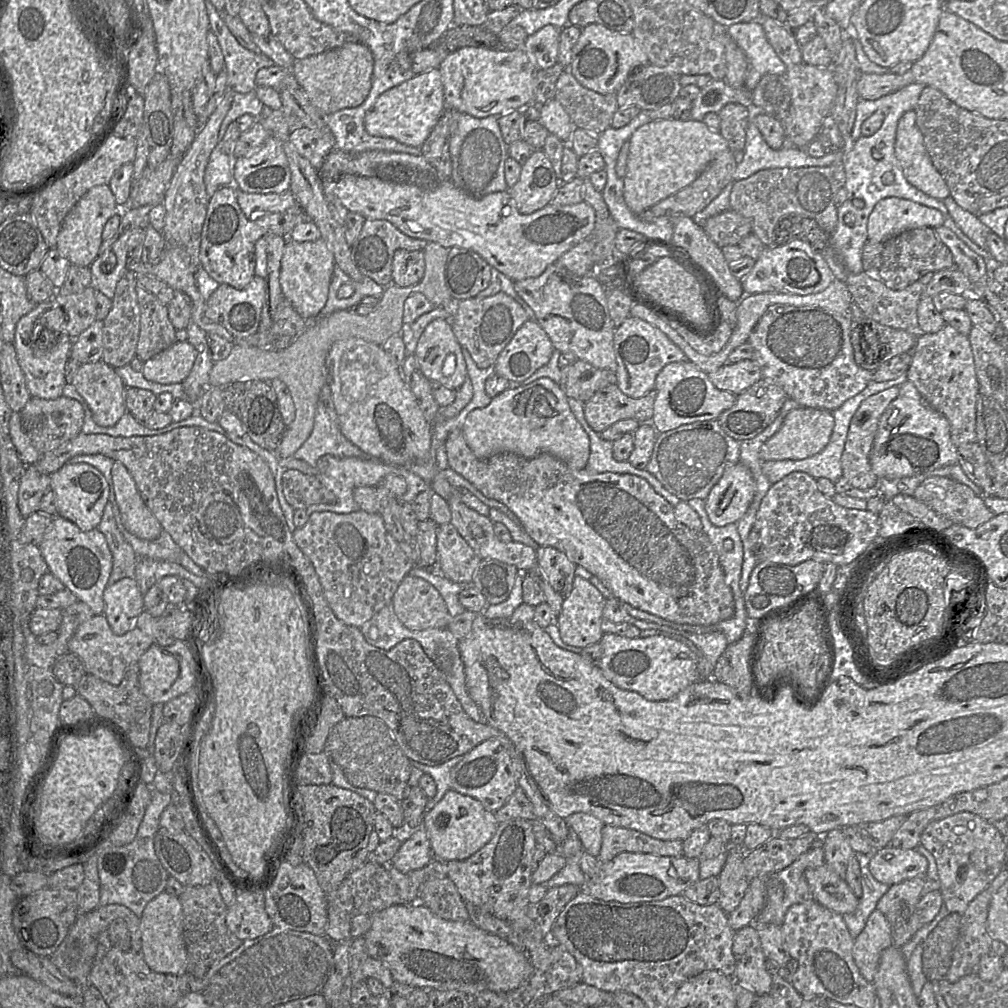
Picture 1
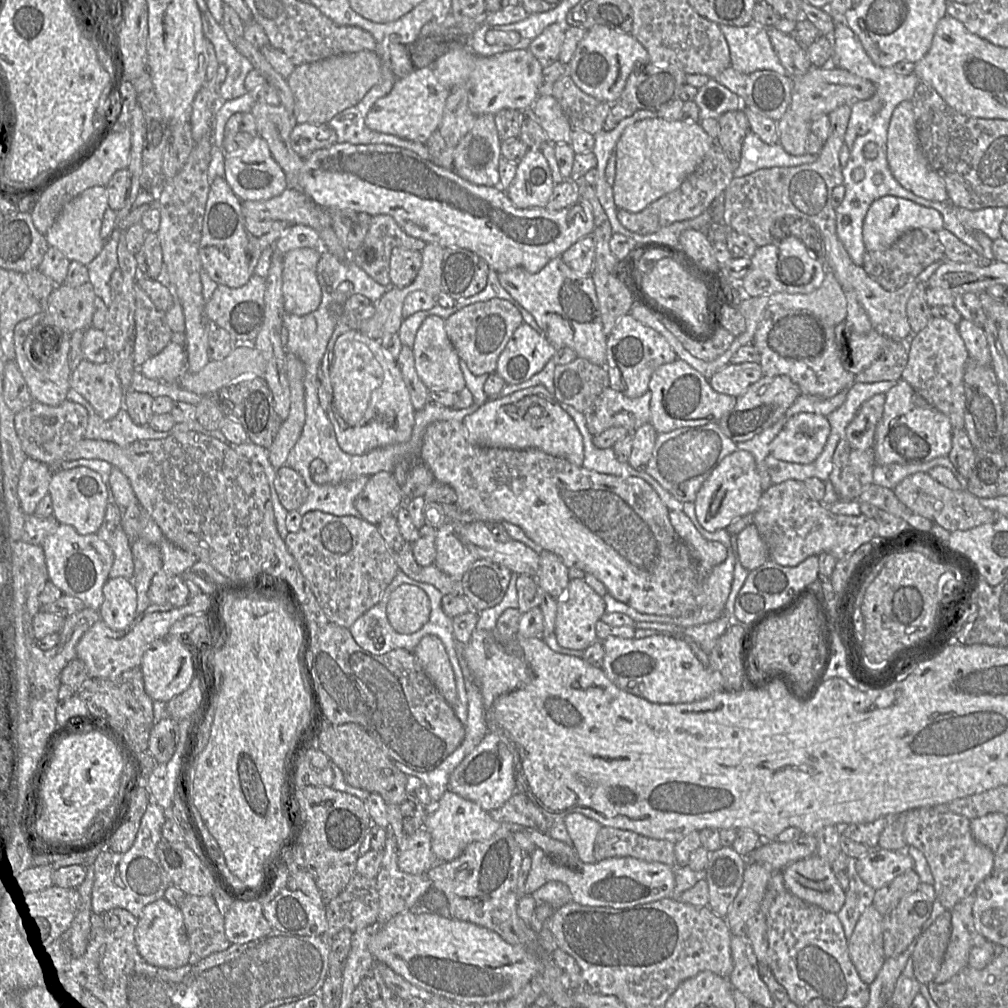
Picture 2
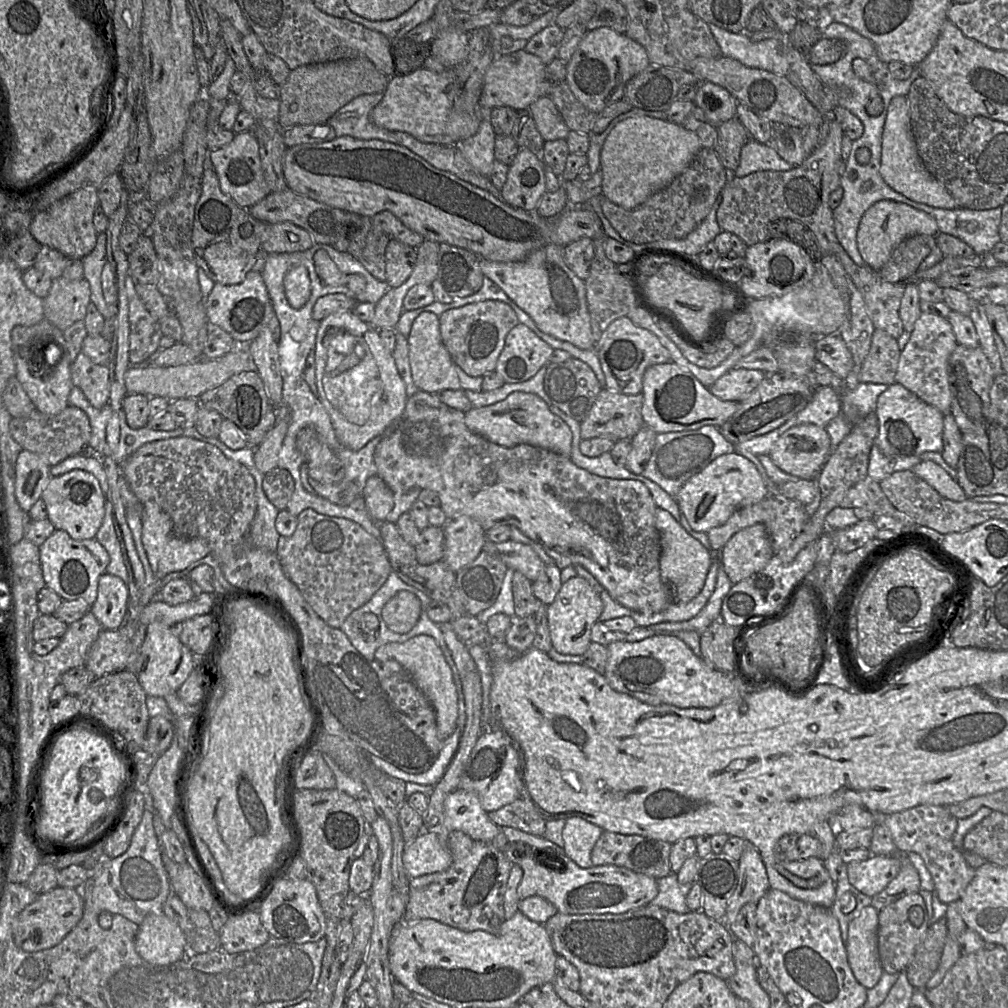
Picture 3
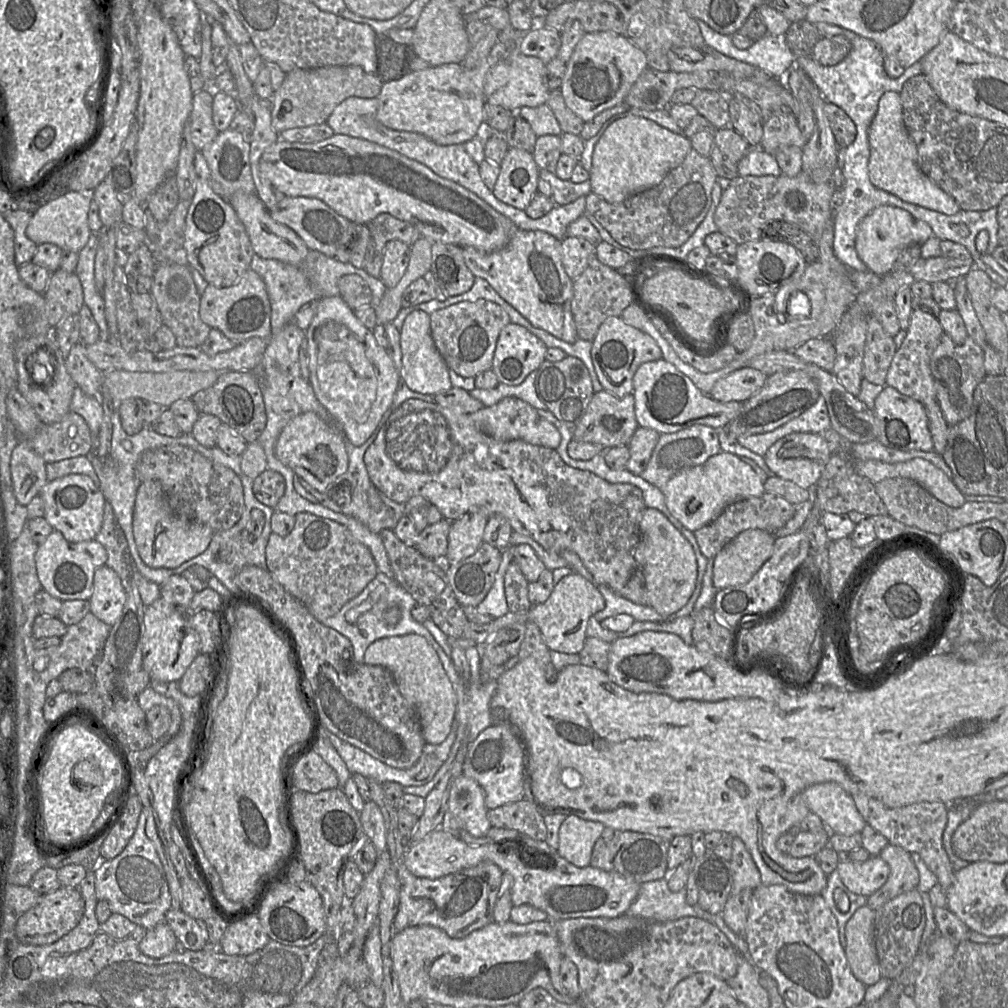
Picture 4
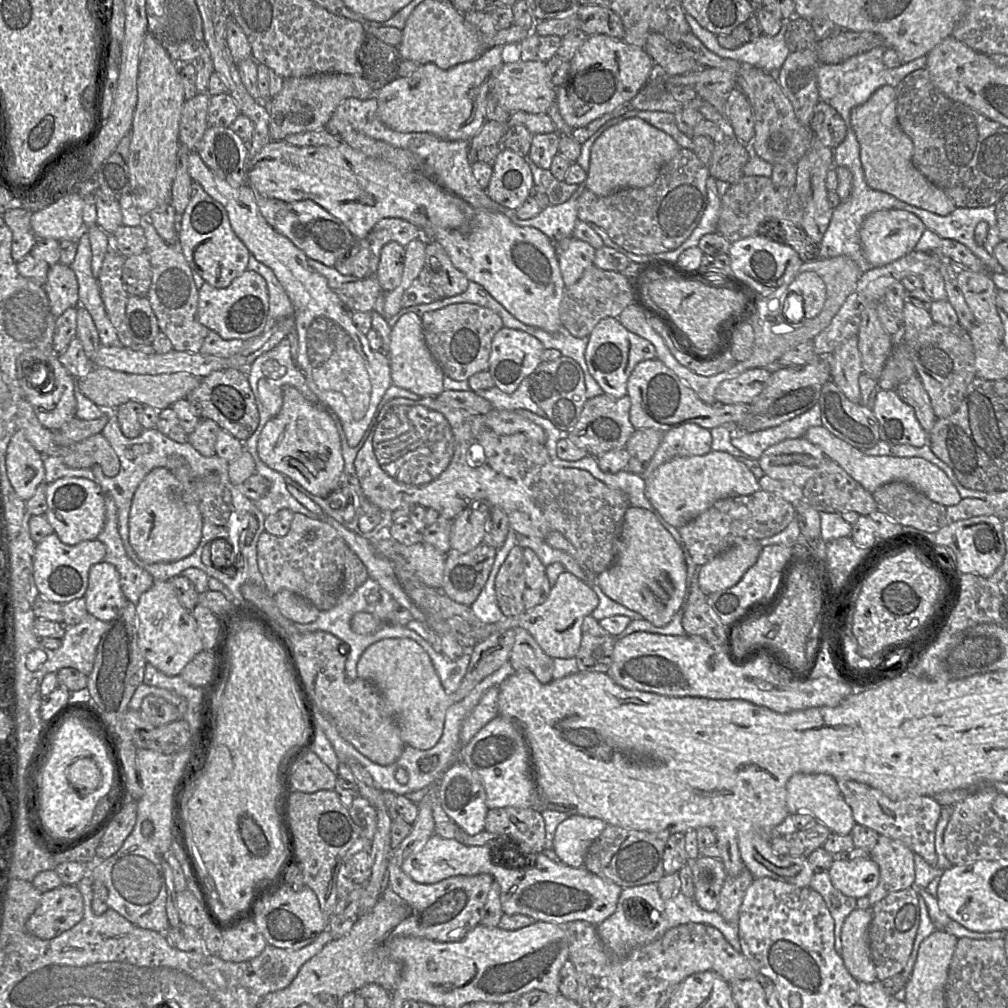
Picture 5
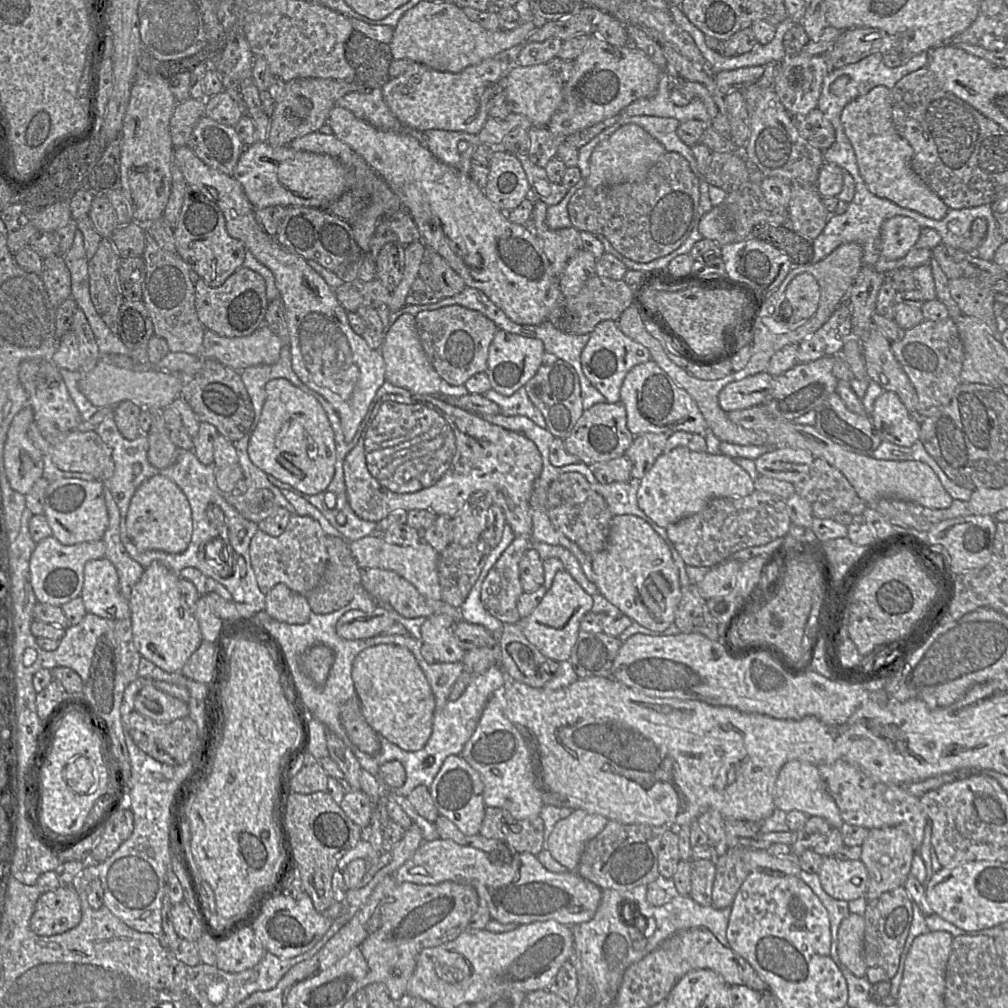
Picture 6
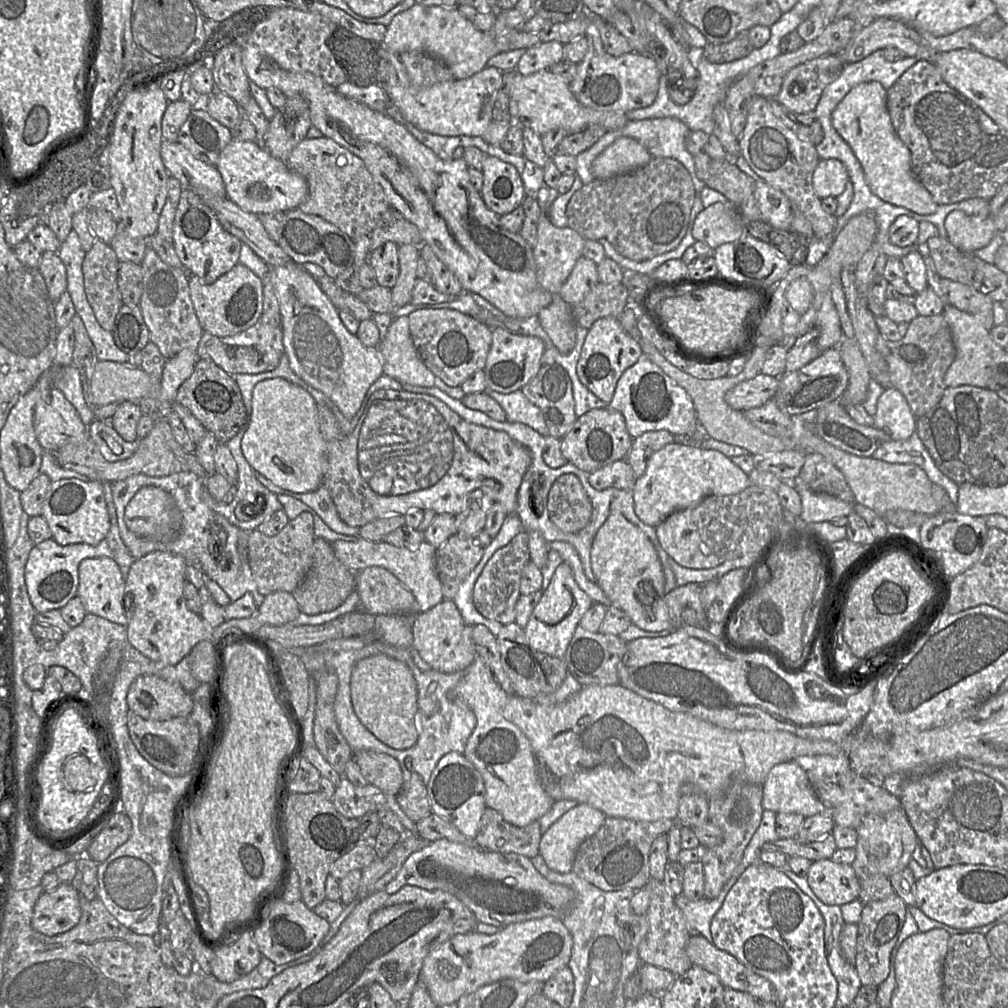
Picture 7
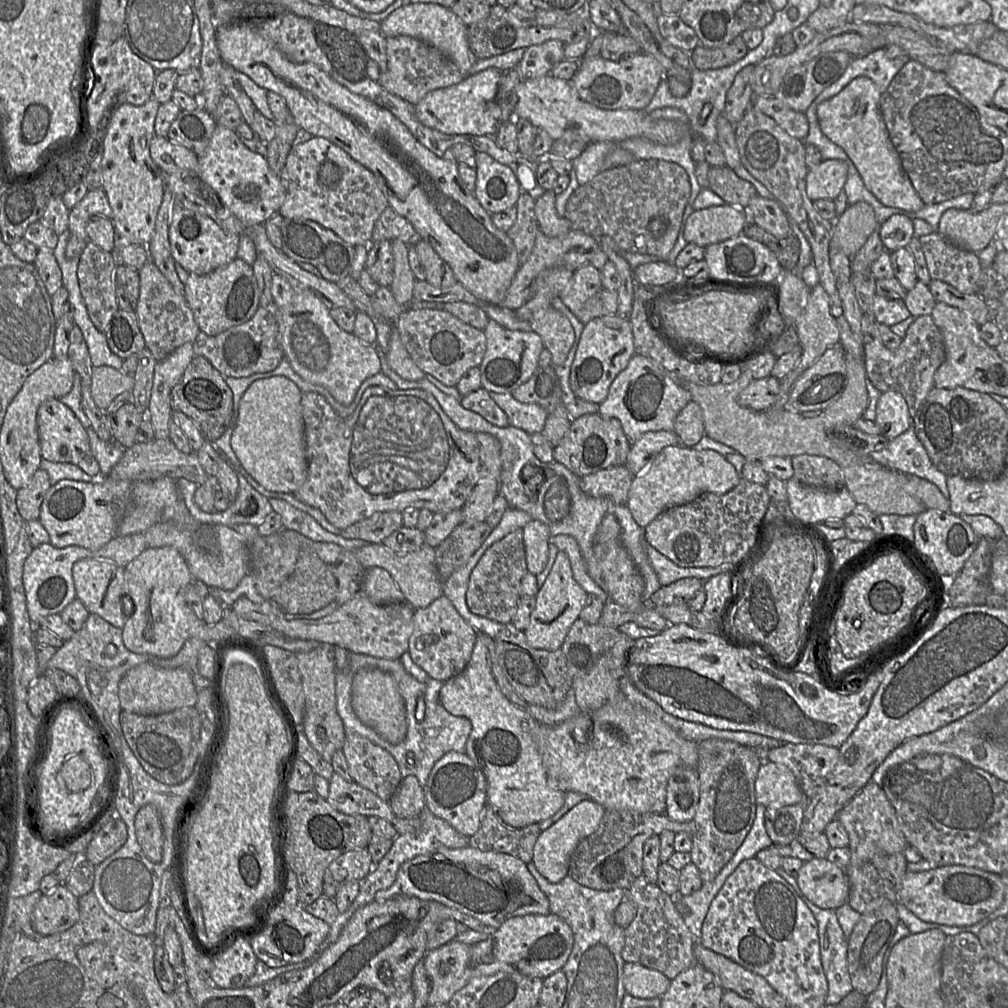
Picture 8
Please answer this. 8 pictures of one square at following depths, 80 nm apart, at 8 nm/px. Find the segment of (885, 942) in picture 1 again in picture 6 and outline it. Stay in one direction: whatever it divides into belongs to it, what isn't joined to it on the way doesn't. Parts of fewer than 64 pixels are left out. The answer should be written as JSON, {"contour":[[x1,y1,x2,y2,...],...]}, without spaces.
{"contour":[[850,913,838,930,838,955,841,963,855,976,864,978,863,959,865,920,863,915]]}

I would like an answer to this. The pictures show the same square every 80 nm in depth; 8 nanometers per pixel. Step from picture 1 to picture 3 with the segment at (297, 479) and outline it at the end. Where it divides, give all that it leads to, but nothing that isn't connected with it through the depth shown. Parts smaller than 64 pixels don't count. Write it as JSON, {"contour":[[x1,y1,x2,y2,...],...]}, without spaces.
{"contour":[[276,467,264,475,262,488,271,504,281,511,286,510,294,492,295,483,287,470]]}

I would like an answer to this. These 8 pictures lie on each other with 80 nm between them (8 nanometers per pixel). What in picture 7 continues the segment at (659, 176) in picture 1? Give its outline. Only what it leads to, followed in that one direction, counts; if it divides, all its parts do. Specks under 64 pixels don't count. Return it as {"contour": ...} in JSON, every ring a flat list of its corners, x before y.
{"contour":[[619,137,592,162,594,179,607,179,635,171,653,157,636,139]]}

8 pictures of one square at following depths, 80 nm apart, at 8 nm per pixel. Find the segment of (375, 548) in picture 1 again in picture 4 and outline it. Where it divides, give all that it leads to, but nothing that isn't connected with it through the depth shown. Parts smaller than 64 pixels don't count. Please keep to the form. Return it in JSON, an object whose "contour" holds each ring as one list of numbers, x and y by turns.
{"contour":[[307,512,294,517,293,530,287,536,281,537,275,533,269,536,265,550,266,569,288,593,303,603,318,621,325,621,356,598,376,578,378,570,370,550,357,541,342,524]]}

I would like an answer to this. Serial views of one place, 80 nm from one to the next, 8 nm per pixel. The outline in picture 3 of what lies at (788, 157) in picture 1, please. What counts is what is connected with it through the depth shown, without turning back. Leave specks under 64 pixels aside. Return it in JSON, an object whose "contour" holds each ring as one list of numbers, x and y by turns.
{"contour":[[750,138,742,147,740,162,734,172,736,177,744,177,758,171,788,171,794,166,782,159,775,148]]}

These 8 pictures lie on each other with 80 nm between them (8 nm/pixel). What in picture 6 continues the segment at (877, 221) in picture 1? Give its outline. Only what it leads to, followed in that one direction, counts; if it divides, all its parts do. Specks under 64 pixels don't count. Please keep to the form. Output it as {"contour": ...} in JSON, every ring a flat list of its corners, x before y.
{"contour":[[908,216,887,219,880,229,880,255,886,260,906,256,918,241,921,230,919,223]]}

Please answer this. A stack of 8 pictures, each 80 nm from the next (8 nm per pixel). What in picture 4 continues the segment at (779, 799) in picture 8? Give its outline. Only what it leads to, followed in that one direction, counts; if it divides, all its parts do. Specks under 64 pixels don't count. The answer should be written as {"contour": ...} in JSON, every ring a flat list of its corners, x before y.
{"contour":[[835,782,813,784,803,791,802,797,810,812,821,818,831,834,850,836,867,825,852,796]]}

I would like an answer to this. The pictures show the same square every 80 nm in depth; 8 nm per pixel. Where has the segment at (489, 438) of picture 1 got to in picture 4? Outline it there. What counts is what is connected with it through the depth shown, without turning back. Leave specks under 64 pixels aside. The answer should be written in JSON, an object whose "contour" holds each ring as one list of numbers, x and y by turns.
{"contour":[[507,397,493,406,483,407,470,415,479,430,497,440,519,439,555,450,561,442,561,434,555,425,541,416,538,409,516,397]]}

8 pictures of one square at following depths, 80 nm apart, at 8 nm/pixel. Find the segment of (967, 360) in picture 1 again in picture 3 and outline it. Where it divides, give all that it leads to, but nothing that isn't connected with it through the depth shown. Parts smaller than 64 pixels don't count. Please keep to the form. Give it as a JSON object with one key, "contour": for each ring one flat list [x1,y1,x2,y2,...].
{"contour":[[922,312,910,333,909,341,900,353,895,382,903,385,927,404,938,408,944,415,951,414,949,358,957,345,956,336,947,318]]}

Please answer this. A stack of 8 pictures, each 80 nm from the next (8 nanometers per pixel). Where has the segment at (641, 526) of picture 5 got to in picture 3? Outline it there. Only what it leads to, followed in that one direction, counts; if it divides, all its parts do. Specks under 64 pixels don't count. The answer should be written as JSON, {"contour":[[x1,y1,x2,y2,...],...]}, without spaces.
{"contour":[[657,507,655,525,660,535,660,575,671,586,674,602,687,603,703,588,713,562,713,552,691,536,668,511]]}

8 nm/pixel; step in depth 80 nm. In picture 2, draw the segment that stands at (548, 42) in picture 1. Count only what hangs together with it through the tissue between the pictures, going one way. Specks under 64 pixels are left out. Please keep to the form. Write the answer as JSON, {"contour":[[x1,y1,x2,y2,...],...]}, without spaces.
{"contour":[[554,23,547,26,537,37,531,40,528,50,535,56,543,68,559,59,564,41,565,25]]}

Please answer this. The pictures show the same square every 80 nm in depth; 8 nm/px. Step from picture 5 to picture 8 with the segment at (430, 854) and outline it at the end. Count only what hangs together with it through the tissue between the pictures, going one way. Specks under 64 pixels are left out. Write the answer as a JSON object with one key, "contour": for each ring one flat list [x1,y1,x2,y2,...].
{"contour":[[442,846,406,861,400,866,394,883,378,891,374,900,384,902,396,896,439,902,495,930,512,917,551,913,547,896,522,860,509,854,480,851,471,846,457,849]]}

